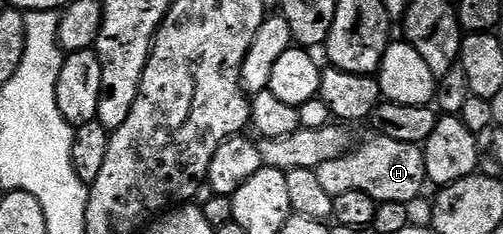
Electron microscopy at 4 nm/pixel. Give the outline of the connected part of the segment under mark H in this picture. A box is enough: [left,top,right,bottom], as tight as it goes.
[317,135,427,203]

